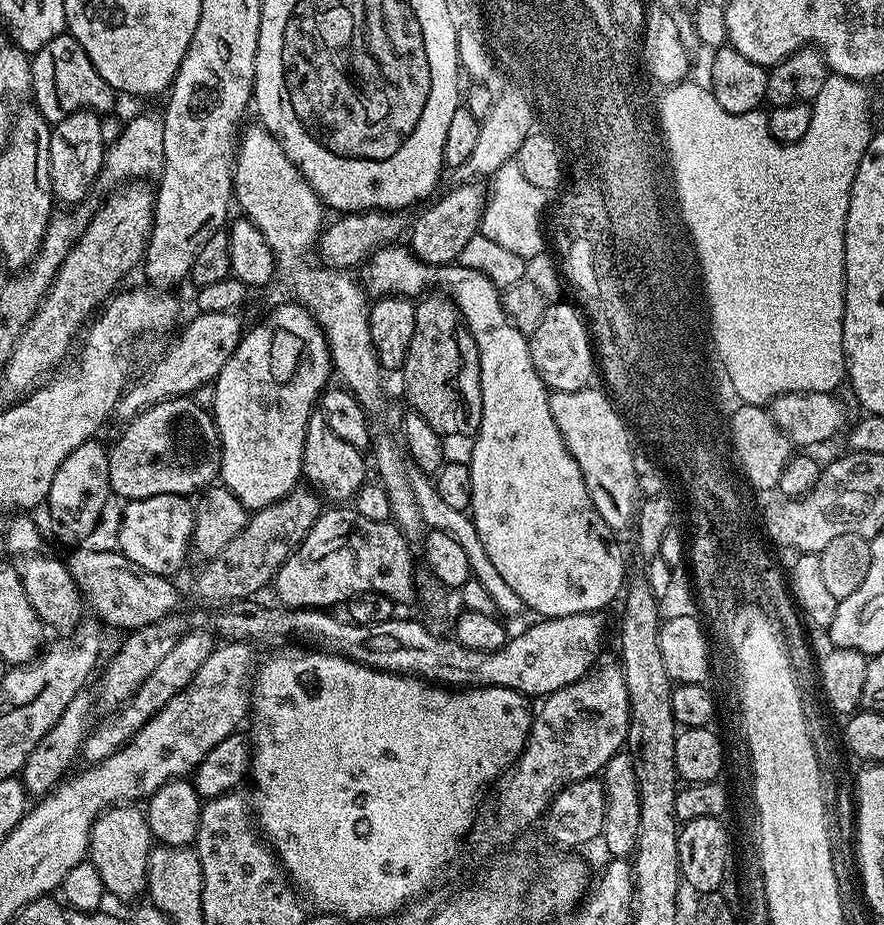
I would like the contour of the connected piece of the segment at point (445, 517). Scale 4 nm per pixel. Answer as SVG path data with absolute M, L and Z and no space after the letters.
M415 466L409 467L408 481L410 490L414 490L414 498L418 501L418 510L422 510L425 529L450 534L450 538L456 539L462 545L466 559L470 562L472 579L482 582L486 594L490 594L490 598L494 602L496 612L505 617L516 616L519 612L523 613L525 606L522 598L518 598L518 594L514 594L514 590L510 590L510 586L506 586L506 578L502 578L502 574L498 574L494 562L490 562L490 554L486 554L486 546L482 546L482 538L478 538L478 530L471 515L462 510L450 510L450 506L446 506L446 502L439 497L433 477L429 473L423 472L422 469Z

